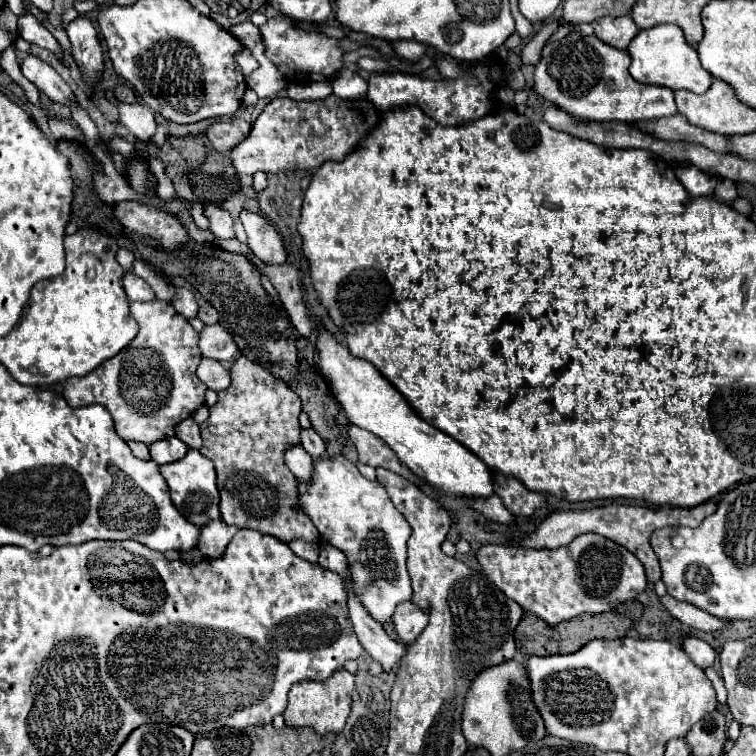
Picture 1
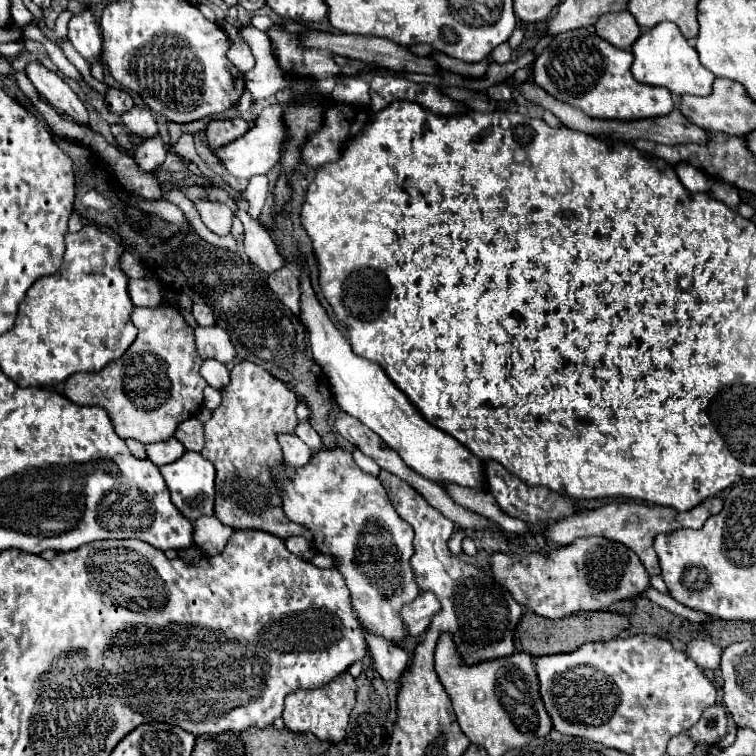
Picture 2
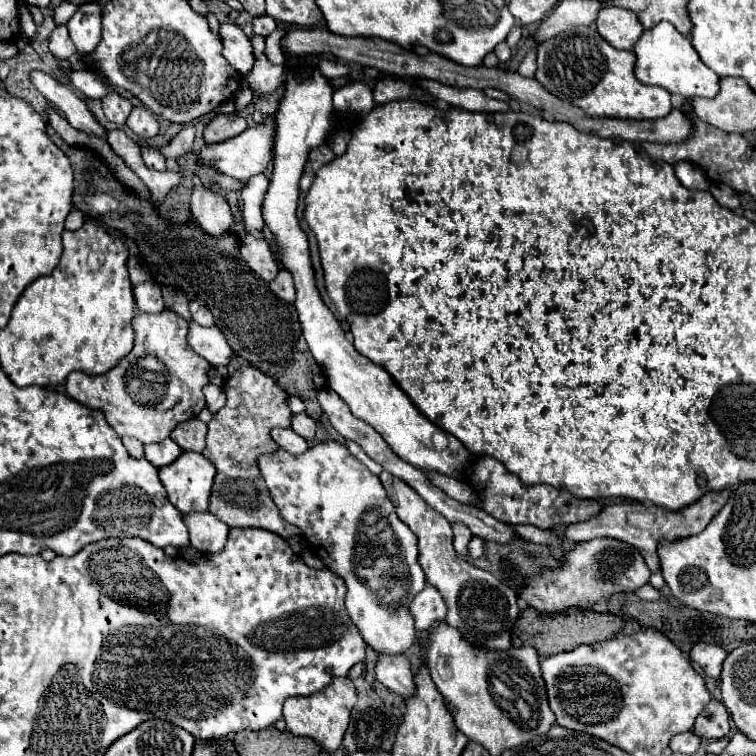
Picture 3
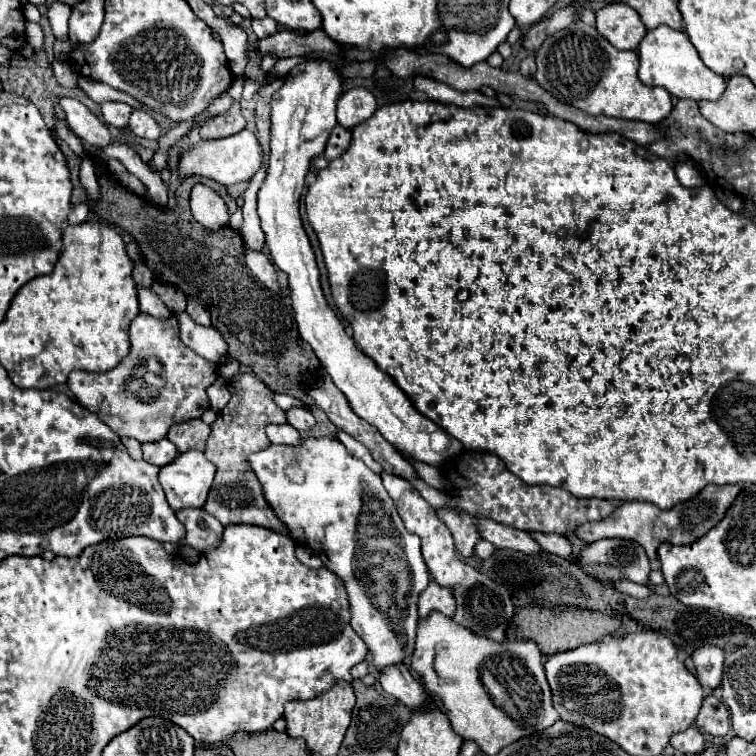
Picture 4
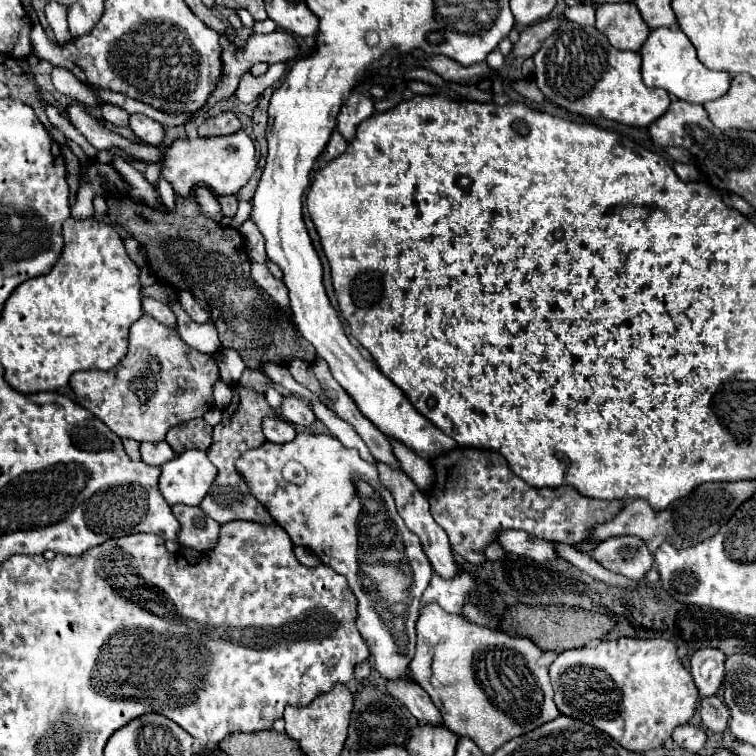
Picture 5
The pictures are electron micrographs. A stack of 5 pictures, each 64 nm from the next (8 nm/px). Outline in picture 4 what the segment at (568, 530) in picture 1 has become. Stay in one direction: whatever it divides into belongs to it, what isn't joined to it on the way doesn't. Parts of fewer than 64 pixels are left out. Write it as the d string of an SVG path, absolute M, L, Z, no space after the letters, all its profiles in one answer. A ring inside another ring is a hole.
M708 484L704 486L694 498L676 504L674 508L668 510L660 510L650 502L624 502L622 506L618 506L614 510L614 514L606 520L598 520L598 522L586 522L584 526L580 526L576 530L576 534L590 542L602 540L602 538L626 538L626 540L636 540L638 544L644 546L648 558L654 562L656 560L656 550L662 542L670 542L674 546L688 546L696 540L700 540L708 530L712 530L724 516L726 510L732 506L732 502L736 500L736 496L740 494L740 486L736 484Z

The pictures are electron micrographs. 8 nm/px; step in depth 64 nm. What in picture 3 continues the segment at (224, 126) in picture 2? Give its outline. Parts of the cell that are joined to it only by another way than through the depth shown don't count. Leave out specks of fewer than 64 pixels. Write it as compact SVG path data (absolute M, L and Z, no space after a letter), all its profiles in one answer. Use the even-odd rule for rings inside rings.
M228 114L228 116L216 116L210 120L210 124L204 128L204 140L206 144L216 144L226 138L232 138L234 134L244 132L246 120L240 114Z

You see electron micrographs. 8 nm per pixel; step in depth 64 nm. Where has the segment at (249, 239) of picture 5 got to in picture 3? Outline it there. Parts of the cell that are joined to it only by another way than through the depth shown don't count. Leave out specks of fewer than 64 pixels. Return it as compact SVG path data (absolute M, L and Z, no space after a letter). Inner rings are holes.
M256 174L246 182L244 190L240 192L244 230L246 230L246 234L252 232L252 236L258 236L258 238L264 236L262 234L262 228L264 228L262 198L264 198L266 188L268 188L268 178L264 174Z

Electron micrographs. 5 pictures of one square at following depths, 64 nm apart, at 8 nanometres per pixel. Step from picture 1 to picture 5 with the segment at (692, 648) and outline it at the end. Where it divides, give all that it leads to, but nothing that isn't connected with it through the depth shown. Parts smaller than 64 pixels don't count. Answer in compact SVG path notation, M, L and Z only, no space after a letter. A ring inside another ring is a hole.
M702 648L692 656L690 672L700 698L714 696L724 682L724 652L714 648Z

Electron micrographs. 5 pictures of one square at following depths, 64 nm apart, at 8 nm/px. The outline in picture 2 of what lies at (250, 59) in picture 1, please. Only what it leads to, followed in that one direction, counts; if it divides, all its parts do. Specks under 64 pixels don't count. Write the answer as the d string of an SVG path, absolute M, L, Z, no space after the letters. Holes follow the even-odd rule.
M224 22L222 26L220 26L224 32L226 32L226 36L228 36L228 40L230 40L230 50L226 52L226 56L230 58L230 62L240 70L240 72L250 72L252 68L254 68L254 56L252 56L252 52L250 52L250 46L244 42L244 38L240 36L240 30L238 30L238 26L234 26L232 22Z

